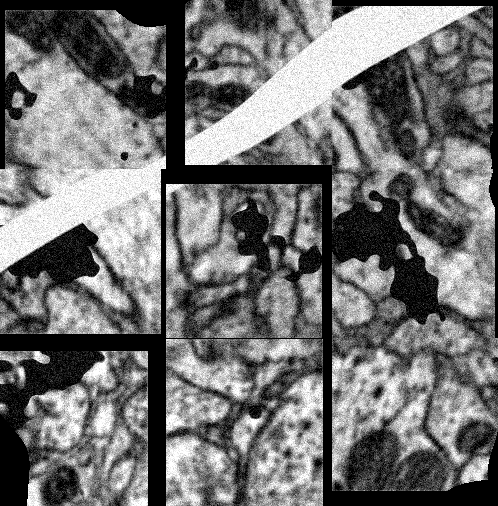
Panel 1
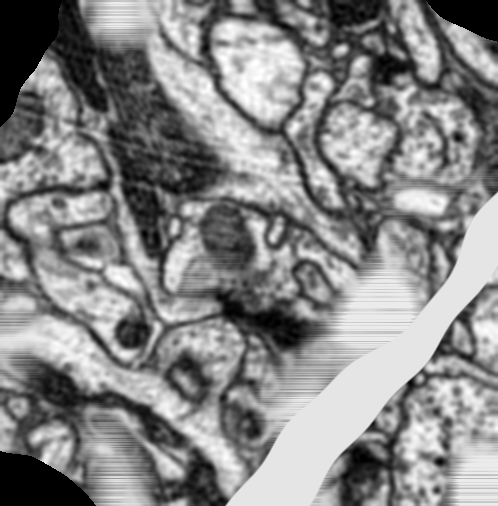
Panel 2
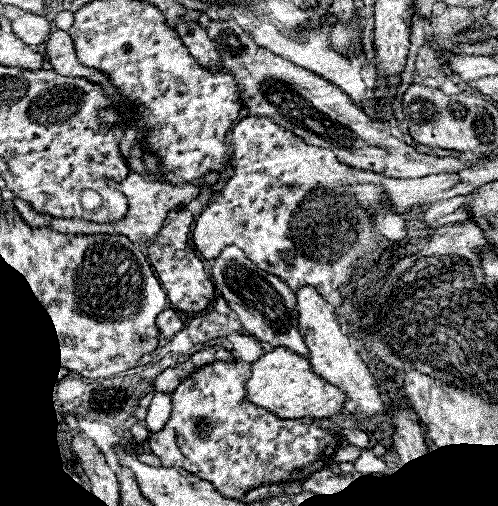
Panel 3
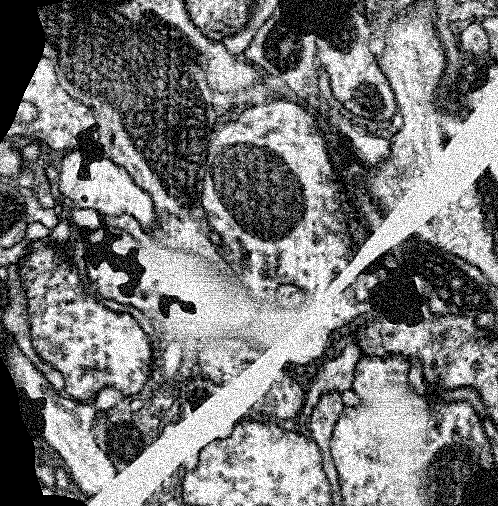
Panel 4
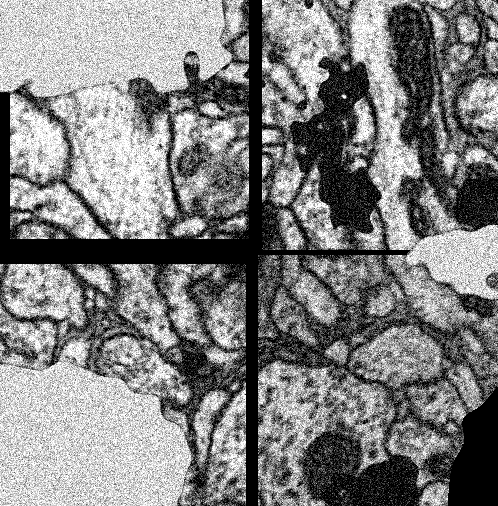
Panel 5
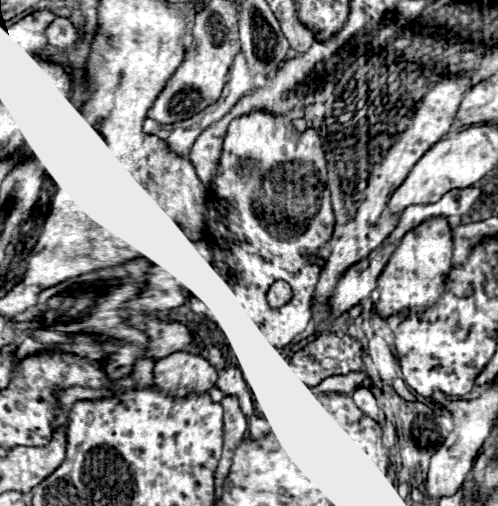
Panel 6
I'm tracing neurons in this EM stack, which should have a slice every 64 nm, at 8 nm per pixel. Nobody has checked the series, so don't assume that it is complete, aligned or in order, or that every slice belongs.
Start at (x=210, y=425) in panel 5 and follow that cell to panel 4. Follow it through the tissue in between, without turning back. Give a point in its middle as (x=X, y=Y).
(x=321, y=428)

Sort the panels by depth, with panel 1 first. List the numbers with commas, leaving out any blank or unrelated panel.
1, 5, 2, 6, 4, 3

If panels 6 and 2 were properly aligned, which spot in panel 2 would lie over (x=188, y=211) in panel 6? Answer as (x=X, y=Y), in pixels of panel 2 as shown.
(x=223, y=338)

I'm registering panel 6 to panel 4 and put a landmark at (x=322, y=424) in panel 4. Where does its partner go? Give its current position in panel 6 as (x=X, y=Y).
(x=235, y=424)

